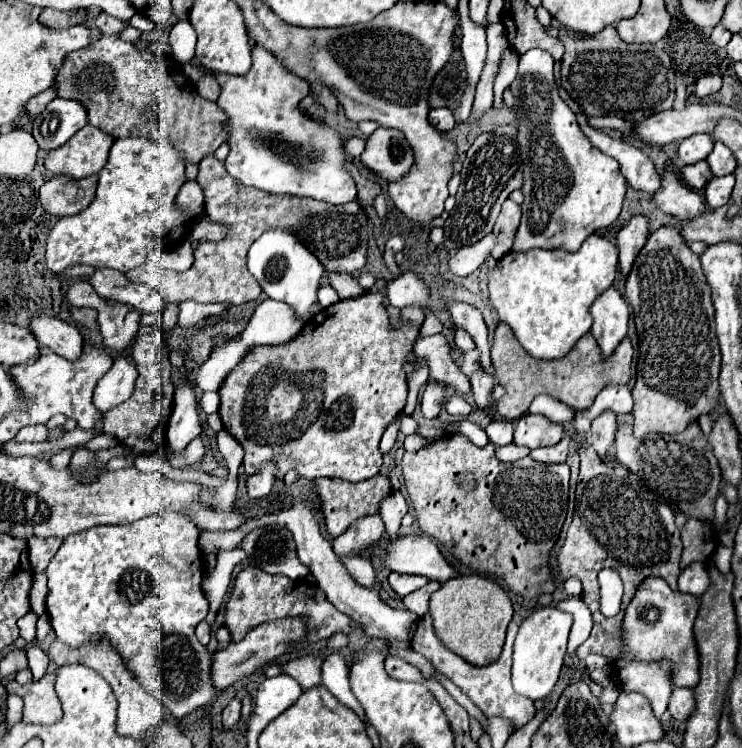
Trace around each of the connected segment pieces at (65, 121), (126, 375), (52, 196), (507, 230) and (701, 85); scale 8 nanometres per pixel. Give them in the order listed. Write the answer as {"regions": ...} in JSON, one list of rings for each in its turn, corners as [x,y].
{"regions":[[[[54,98],[42,114],[38,114],[32,122],[32,136],[38,142],[40,150],[50,152],[60,148],[76,134],[80,128],[88,124],[86,108],[80,102]]],[[[116,354],[110,370],[98,380],[94,390],[94,406],[100,412],[108,412],[110,408],[122,404],[130,398],[136,378],[138,370],[134,368],[134,360],[130,356]]],[[[54,176],[40,188],[40,202],[52,216],[78,214],[92,204],[96,196],[98,176],[88,176],[74,180],[70,176]]],[[[508,198],[502,204],[500,216],[498,216],[494,230],[492,230],[496,236],[496,246],[494,246],[494,254],[492,254],[494,260],[502,258],[506,252],[510,252],[518,224],[520,224],[520,206]]],[[[704,76],[696,82],[696,96],[704,98],[710,94],[716,94],[722,88],[722,78],[720,76]]]]}

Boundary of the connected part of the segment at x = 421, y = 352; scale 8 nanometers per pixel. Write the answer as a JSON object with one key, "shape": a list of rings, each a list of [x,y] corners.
{"shape":[[[434,334],[430,338],[422,338],[414,344],[414,354],[420,360],[426,360],[430,368],[430,378],[442,386],[452,386],[458,394],[470,392],[468,378],[460,372],[450,356],[448,342],[442,334]]]}

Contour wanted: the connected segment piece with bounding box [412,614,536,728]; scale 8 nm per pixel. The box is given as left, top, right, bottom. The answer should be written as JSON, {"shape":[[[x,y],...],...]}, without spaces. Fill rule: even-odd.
{"shape":[[[424,614],[418,622],[418,628],[416,628],[416,636],[414,636],[414,652],[422,654],[426,660],[432,662],[432,666],[446,674],[488,718],[494,718],[494,716],[500,716],[500,718],[506,718],[512,722],[514,728],[520,728],[524,724],[528,724],[534,714],[536,714],[536,708],[532,704],[530,698],[526,696],[520,696],[514,692],[512,688],[512,682],[510,682],[510,666],[512,666],[512,644],[514,644],[514,638],[516,638],[516,632],[518,632],[518,624],[512,620],[508,630],[506,630],[506,644],[504,644],[504,650],[500,654],[500,658],[488,666],[474,666],[474,664],[468,664],[464,658],[460,658],[458,654],[450,652],[448,648],[444,648],[444,644],[436,638],[434,634],[434,628],[432,628],[432,618],[428,614]]]}

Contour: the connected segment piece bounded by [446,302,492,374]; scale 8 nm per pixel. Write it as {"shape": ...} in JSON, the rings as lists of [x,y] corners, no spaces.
{"shape":[[[452,302],[448,308],[448,314],[452,316],[452,322],[458,328],[464,328],[466,332],[470,332],[470,336],[476,342],[476,348],[482,352],[480,356],[480,366],[492,374],[492,362],[490,362],[490,344],[488,344],[488,330],[484,324],[484,318],[480,314],[478,308],[474,308],[472,304],[466,302]]]}

